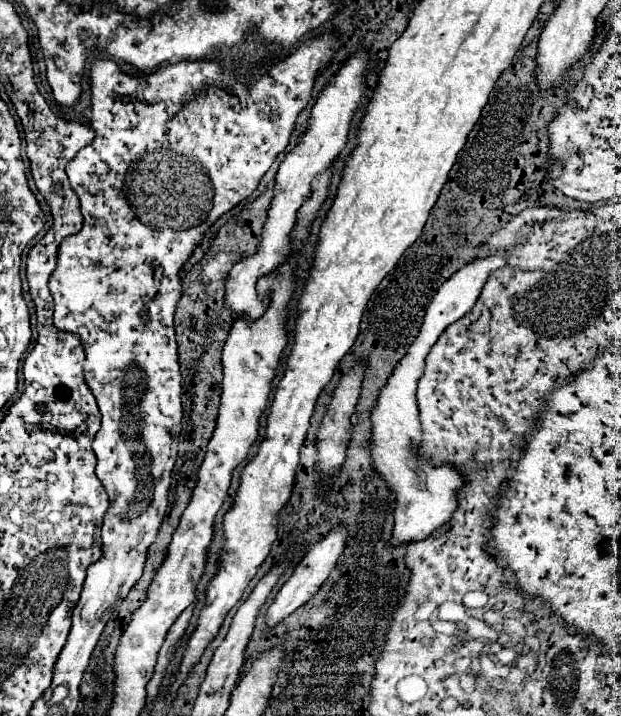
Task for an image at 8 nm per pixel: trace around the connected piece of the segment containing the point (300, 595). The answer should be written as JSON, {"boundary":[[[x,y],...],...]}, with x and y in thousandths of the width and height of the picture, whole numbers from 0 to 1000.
{"boundary":[[[536,740],[536,746],[527,746],[520,754],[514,754],[504,768],[498,768],[498,774],[485,782],[485,788],[478,791],[475,802],[452,818],[452,824],[446,827],[443,838],[436,841],[436,846],[430,849],[430,858],[427,858],[427,872],[430,872],[430,880],[440,880],[452,866],[459,866],[469,855],[475,855],[481,846],[488,846],[510,824],[514,818],[527,810],[530,799],[539,793],[539,785],[543,779],[549,777],[556,765],[556,740]]]}

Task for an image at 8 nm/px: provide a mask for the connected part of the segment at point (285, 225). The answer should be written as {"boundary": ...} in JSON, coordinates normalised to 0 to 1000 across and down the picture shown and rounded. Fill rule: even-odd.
{"boundary":[[[578,70],[572,78],[565,78],[546,95],[546,101],[520,123],[520,128],[514,131],[510,145],[501,156],[491,187],[485,190],[478,207],[472,212],[465,212],[459,218],[459,223],[452,226],[452,232],[446,237],[443,263],[440,263],[440,279],[436,279],[433,293],[430,293],[430,310],[420,321],[414,349],[407,358],[398,358],[388,366],[382,366],[366,385],[362,427],[369,430],[375,447],[385,447],[395,439],[407,450],[427,439],[427,433],[433,427],[433,416],[430,413],[420,416],[414,411],[414,388],[440,383],[472,355],[469,324],[481,307],[478,296],[491,285],[491,279],[498,279],[498,274],[504,268],[501,257],[504,257],[507,246],[517,237],[527,237],[536,229],[536,223],[543,221],[543,215],[552,209],[552,204],[559,201],[562,173],[565,173],[568,156],[578,148],[578,140],[581,140],[585,126],[588,126],[588,106],[585,106],[588,98],[591,98],[591,73]]]}

